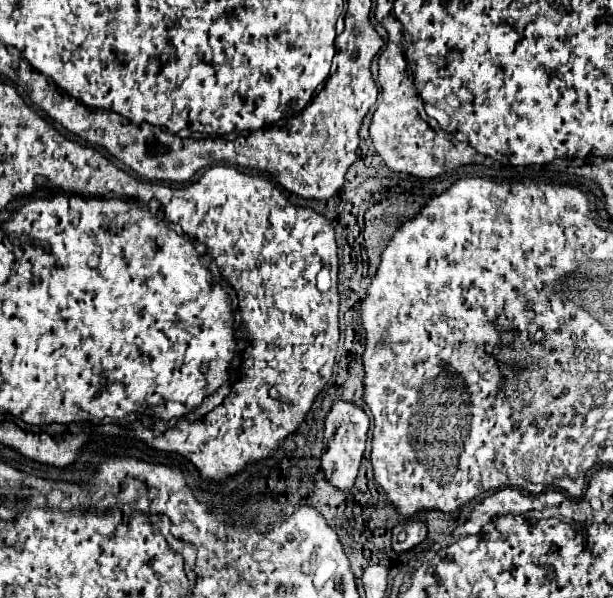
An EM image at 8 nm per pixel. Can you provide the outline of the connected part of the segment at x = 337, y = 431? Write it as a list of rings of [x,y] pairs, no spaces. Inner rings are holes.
[[[337,401],[331,409],[331,413],[325,419],[325,449],[321,457],[321,467],[325,473],[325,479],[341,489],[341,491],[351,491],[355,485],[355,477],[363,459],[365,451],[365,441],[367,441],[367,429],[369,429],[369,417],[355,405],[347,401]]]

